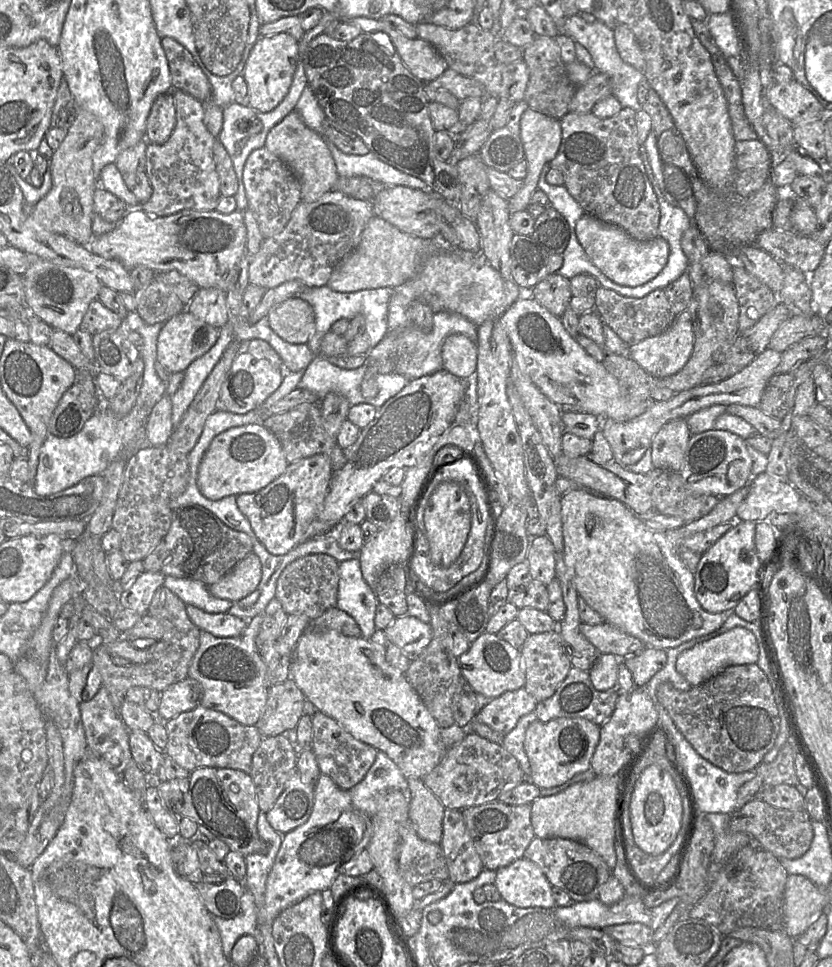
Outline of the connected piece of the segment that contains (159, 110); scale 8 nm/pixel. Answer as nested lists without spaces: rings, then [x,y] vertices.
[[[171,92],[159,95],[152,104],[146,121],[146,141],[164,144],[176,124],[176,109]]]

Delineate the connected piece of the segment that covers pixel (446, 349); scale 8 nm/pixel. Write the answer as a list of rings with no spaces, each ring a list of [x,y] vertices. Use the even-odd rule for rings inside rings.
[[[461,334],[446,338],[442,347],[443,370],[462,380],[476,373],[478,358],[477,343]]]

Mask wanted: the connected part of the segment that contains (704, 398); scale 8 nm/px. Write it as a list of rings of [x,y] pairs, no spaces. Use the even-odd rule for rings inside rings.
[[[768,347],[747,367],[728,379],[717,383],[695,386],[679,392],[669,399],[651,402],[642,414],[627,421],[602,419],[601,429],[610,444],[614,460],[623,467],[636,464],[647,449],[651,447],[652,440],[660,428],[676,418],[686,418],[694,412],[717,404],[759,406],[762,393],[769,379],[776,374],[776,369],[781,362],[781,355],[782,352]]]

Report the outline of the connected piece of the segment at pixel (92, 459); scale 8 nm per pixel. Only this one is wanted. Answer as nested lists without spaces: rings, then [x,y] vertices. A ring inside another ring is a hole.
[[[129,311],[127,313],[127,316],[125,317],[125,319],[123,320],[123,323],[125,325],[125,327],[129,330],[135,331],[137,333],[139,333],[139,335],[142,338],[142,345],[141,345],[141,349],[140,349],[140,357],[143,359],[143,364],[144,364],[144,369],[143,369],[143,379],[142,379],[142,384],[141,384],[141,388],[139,391],[139,394],[137,396],[136,402],[133,406],[133,408],[131,409],[131,411],[121,417],[115,416],[113,415],[109,410],[106,409],[105,407],[105,401],[104,401],[104,406],[100,409],[98,409],[84,424],[83,428],[74,436],[69,437],[69,438],[59,438],[56,437],[52,434],[48,434],[48,436],[46,437],[41,450],[40,450],[40,455],[39,455],[39,463],[38,463],[38,467],[37,467],[37,473],[35,476],[35,479],[32,483],[32,486],[35,490],[35,492],[38,495],[41,496],[49,496],[49,495],[53,495],[56,494],[60,491],[63,491],[69,487],[72,487],[74,485],[76,485],[77,483],[79,483],[81,480],[85,479],[86,477],[89,476],[93,476],[93,475],[102,475],[103,472],[106,470],[106,468],[110,465],[111,462],[113,462],[115,459],[117,459],[118,457],[120,457],[123,453],[123,451],[125,450],[125,448],[128,445],[131,445],[131,452],[133,453],[133,451],[136,451],[138,449],[140,449],[143,446],[150,446],[146,443],[146,439],[145,439],[145,424],[146,424],[146,420],[153,408],[153,406],[166,394],[166,389],[167,389],[167,384],[164,383],[157,375],[156,371],[155,371],[155,362],[157,360],[157,339],[158,339],[158,335],[159,332],[163,326],[163,323],[156,323],[153,325],[147,324],[146,322],[143,321],[143,319],[139,316],[139,314],[136,311]]]

